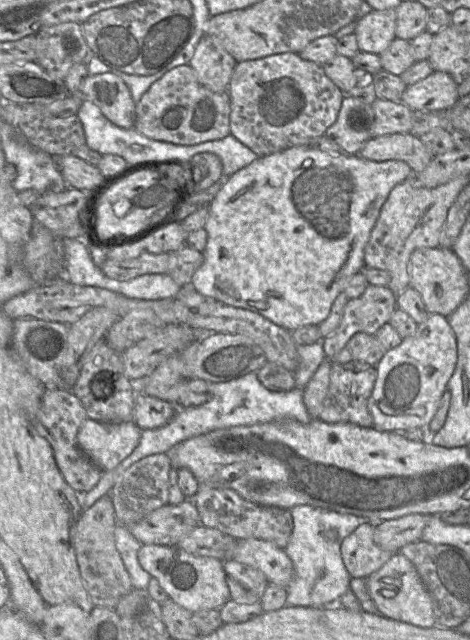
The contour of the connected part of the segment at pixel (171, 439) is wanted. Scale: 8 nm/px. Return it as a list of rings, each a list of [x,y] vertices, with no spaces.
[[[321,341],[297,345],[298,368],[293,372],[295,387],[288,391],[272,391],[258,379],[256,371],[225,382],[209,382],[210,399],[199,406],[178,409],[175,416],[164,426],[155,429],[142,429],[140,440],[135,449],[114,469],[102,471],[98,483],[87,492],[77,492],[82,511],[90,508],[103,495],[109,494],[115,482],[136,461],[157,453],[167,453],[174,446],[195,436],[211,431],[240,425],[268,423],[292,418],[301,423],[309,423],[309,415],[303,402],[303,388],[309,382],[320,363],[327,358]]]

